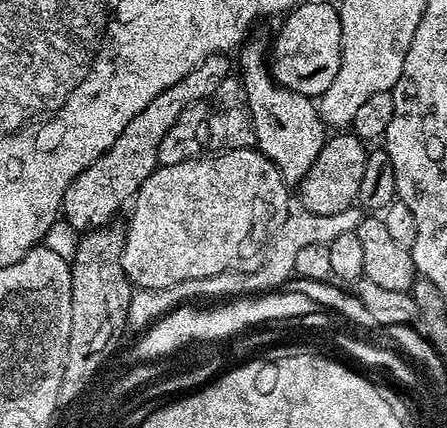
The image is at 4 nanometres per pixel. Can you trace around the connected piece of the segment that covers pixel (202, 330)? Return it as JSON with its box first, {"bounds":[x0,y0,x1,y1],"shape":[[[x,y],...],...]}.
{"bounds":[124,291,320,363],"shape":[[[267,291],[248,297],[237,297],[216,305],[192,305],[185,303],[172,309],[151,325],[140,332],[135,343],[124,354],[124,363],[131,363],[145,357],[155,357],[167,353],[189,339],[202,339],[206,345],[212,341],[224,341],[234,338],[239,333],[239,327],[253,324],[255,327],[263,326],[269,321],[292,321],[296,317],[307,316],[320,312],[320,306],[302,293],[289,291]]]}

